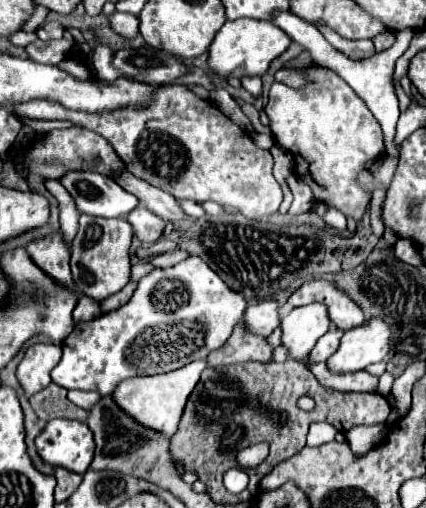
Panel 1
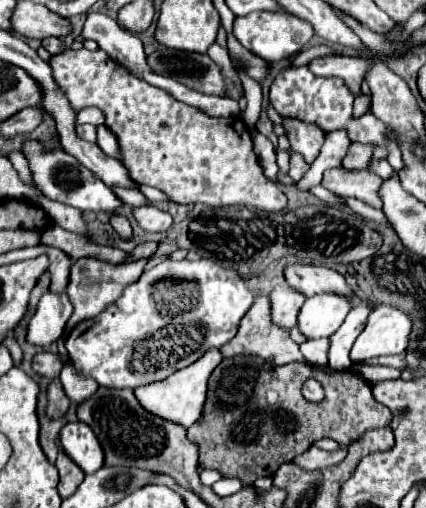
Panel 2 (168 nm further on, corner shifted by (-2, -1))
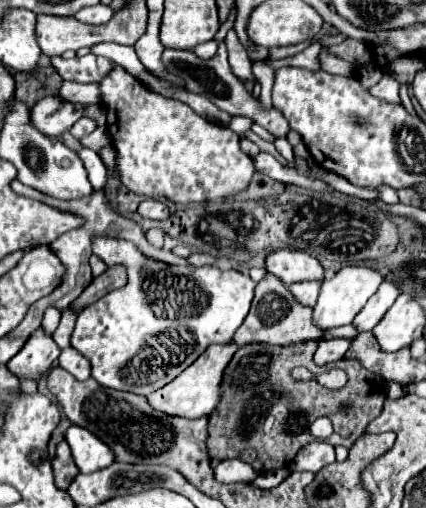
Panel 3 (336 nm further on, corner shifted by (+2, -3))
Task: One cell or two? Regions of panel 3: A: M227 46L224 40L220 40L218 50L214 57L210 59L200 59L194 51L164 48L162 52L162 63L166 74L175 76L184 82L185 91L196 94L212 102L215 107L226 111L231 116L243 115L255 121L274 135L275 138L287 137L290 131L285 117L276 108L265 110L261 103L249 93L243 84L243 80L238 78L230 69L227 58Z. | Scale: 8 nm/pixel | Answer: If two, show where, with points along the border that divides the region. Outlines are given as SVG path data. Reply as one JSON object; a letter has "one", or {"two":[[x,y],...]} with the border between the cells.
{"A":"one"}

